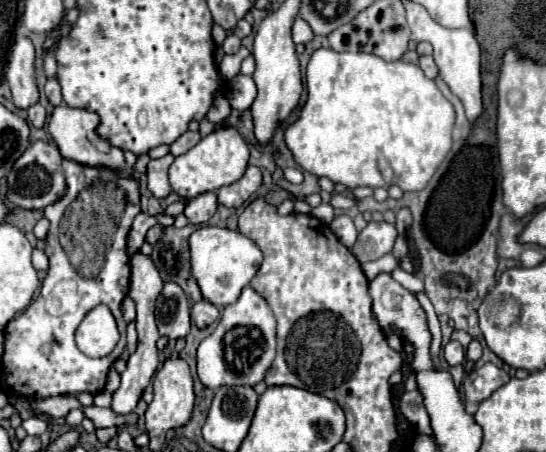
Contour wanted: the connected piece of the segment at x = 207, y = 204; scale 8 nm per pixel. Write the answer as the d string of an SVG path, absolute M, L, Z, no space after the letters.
M204 192L188 202L184 214L192 224L204 224L210 216L216 214L216 208L218 208L216 192Z

